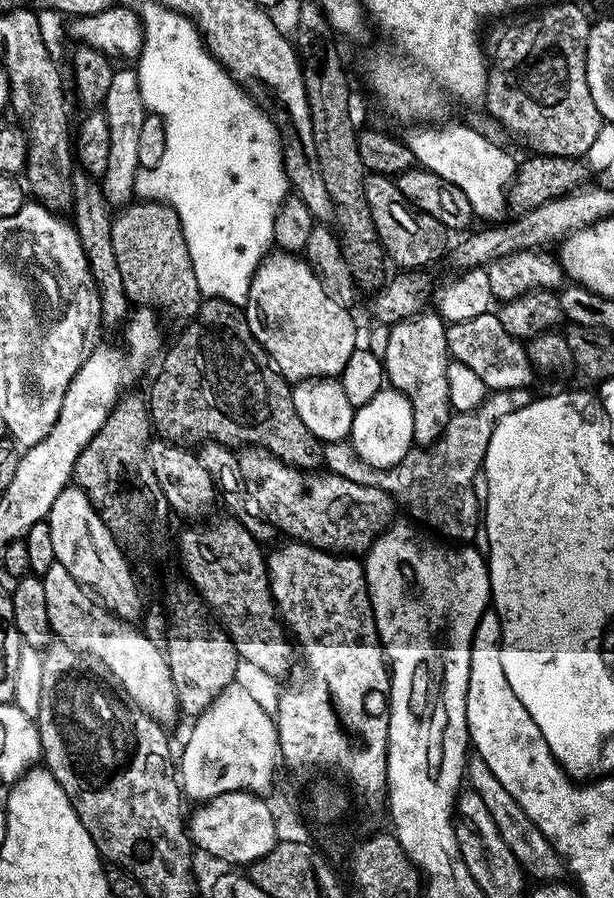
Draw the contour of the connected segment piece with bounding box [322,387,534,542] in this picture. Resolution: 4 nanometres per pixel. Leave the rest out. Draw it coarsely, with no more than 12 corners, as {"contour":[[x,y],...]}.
{"contour":[[493,391],[433,444],[372,468],[348,442],[327,471],[374,486],[452,542],[482,532],[476,493],[496,424],[534,399]]}

